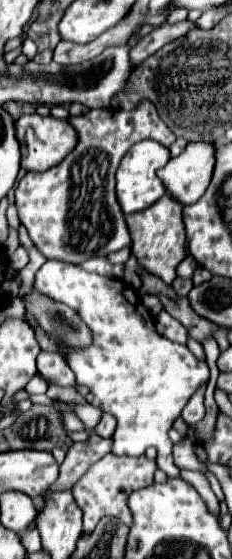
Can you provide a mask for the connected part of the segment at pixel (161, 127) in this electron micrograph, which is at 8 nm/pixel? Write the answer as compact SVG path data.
M148 102L130 112L90 110L84 116L70 118L70 122L78 130L78 146L50 170L26 172L16 186L16 206L34 246L48 260L78 264L96 256L104 258L130 244L128 224L114 190L114 174L130 146L146 138L170 146L176 136Z

